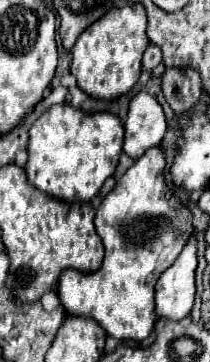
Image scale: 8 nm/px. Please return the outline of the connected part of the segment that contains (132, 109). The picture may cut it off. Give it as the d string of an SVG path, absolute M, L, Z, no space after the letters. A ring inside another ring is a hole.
M137 93L129 103L129 115L125 121L123 151L139 159L147 149L161 143L167 131L167 119L163 107L149 93Z

